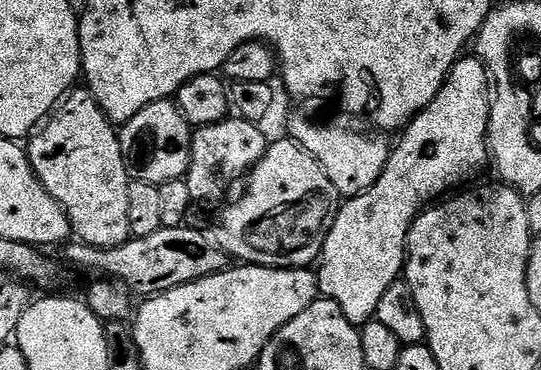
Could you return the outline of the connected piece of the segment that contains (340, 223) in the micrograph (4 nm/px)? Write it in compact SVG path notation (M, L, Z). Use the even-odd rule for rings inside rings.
M464 55L451 68L437 98L433 98L426 110L402 129L403 137L396 148L394 145L390 149L381 178L377 178L377 182L373 182L369 190L365 190L359 196L350 197L340 207L337 218L325 238L317 275L320 293L326 299L337 302L337 306L341 306L345 318L349 318L351 324L362 326L372 319L377 310L377 302L381 302L385 290L389 290L389 286L393 286L395 281L404 275L407 235L420 212L432 202L463 186L458 184L465 183L483 163L488 163L487 131L492 91L491 79L485 66L474 55Z

